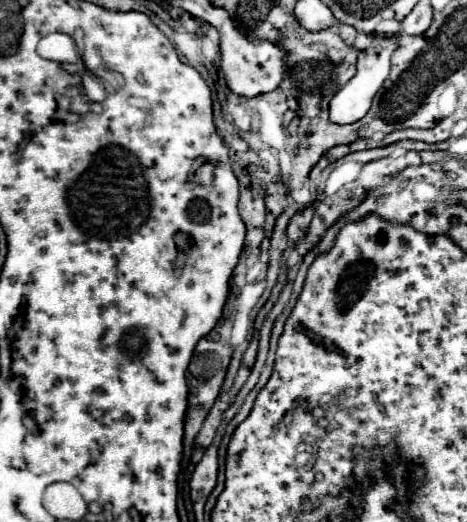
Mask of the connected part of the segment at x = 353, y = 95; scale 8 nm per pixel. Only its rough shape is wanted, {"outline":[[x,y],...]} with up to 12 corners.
{"outline":[[397,37],[375,39],[357,59],[357,75],[335,93],[331,123],[367,115],[389,75]]}

